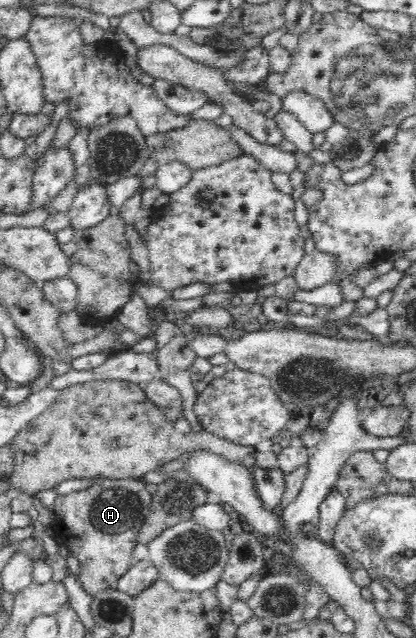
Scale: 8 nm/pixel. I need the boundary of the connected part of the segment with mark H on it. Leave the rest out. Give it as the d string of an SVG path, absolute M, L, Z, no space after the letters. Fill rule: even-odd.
M102 477L100 484L94 484L88 490L58 494L51 506L54 541L58 545L65 545L80 562L78 582L90 597L107 590L112 582L128 572L137 545L139 526L151 511L151 498L144 478Z

